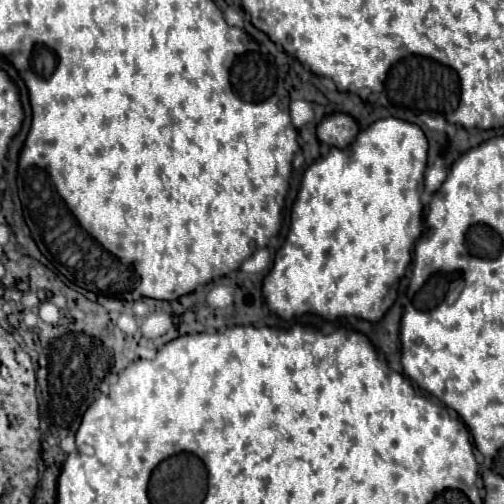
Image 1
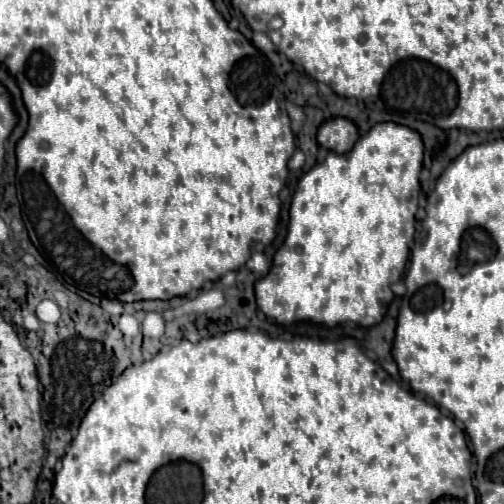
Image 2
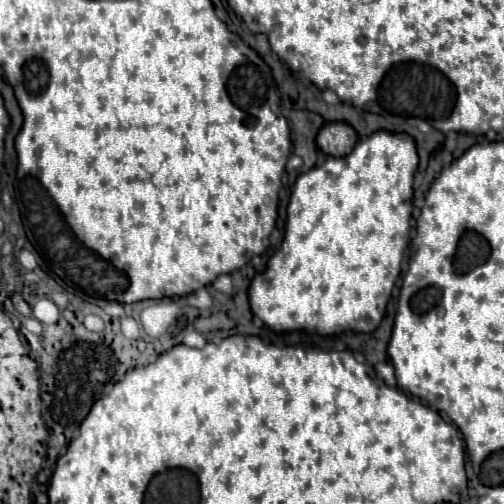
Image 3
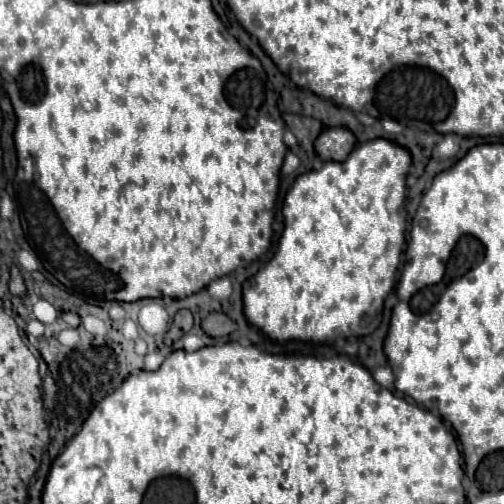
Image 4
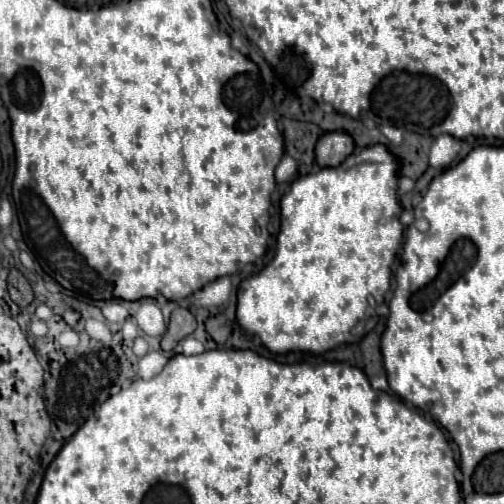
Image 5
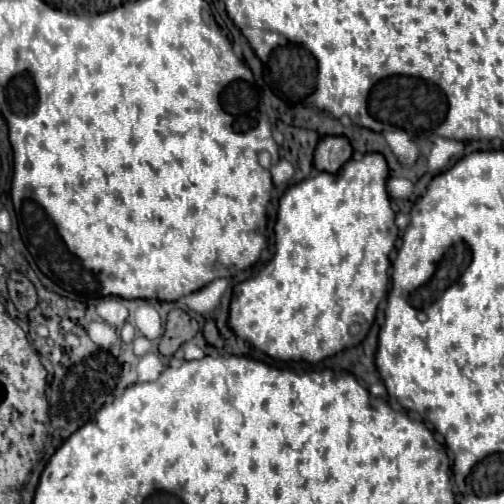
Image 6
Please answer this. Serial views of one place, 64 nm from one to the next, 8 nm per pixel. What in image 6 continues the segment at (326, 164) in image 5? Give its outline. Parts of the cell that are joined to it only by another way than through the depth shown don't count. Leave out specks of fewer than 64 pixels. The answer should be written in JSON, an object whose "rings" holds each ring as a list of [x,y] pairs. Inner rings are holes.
{"rings":[[[326,136],[314,152],[314,166],[320,172],[336,174],[352,158],[352,146],[344,136]]]}

